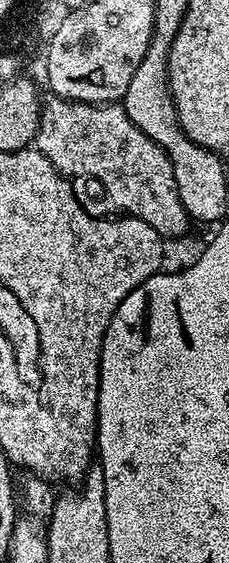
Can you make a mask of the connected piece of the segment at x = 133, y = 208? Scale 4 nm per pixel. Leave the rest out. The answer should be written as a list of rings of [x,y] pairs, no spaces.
[[[49,94],[41,102],[40,117],[36,125],[35,150],[43,153],[58,169],[61,175],[89,175],[104,186],[104,191],[133,219],[146,221],[165,240],[171,241],[175,235],[184,235],[190,226],[186,209],[182,209],[182,197],[178,197],[178,185],[174,185],[174,169],[168,155],[157,143],[150,141],[130,117],[126,117],[120,103],[75,103],[73,99],[63,99]]]

